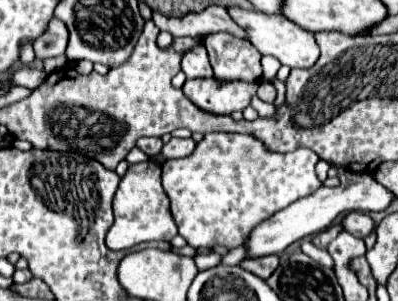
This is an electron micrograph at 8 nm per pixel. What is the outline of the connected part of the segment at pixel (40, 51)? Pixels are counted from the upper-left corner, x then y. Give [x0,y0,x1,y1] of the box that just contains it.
[33,18,69,60]

